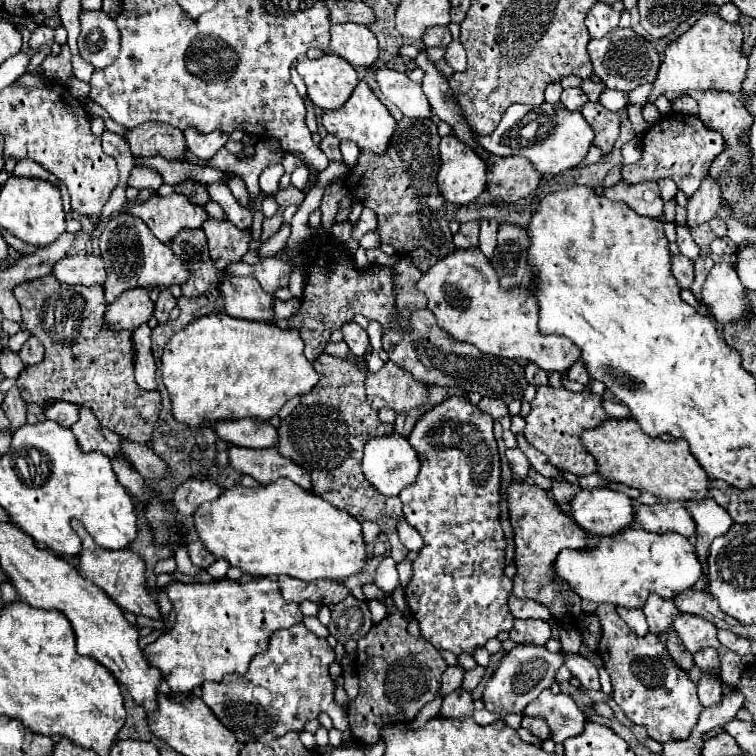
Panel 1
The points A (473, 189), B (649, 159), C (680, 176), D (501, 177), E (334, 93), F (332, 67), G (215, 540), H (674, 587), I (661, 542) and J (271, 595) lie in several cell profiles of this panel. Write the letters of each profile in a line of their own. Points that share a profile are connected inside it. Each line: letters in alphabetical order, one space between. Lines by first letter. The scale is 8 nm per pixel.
A
B C
D
E F
G
H I
J

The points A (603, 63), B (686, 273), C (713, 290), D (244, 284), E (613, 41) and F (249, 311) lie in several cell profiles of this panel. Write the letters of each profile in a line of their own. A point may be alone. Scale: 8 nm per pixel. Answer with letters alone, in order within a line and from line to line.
A E
B
C
D F

